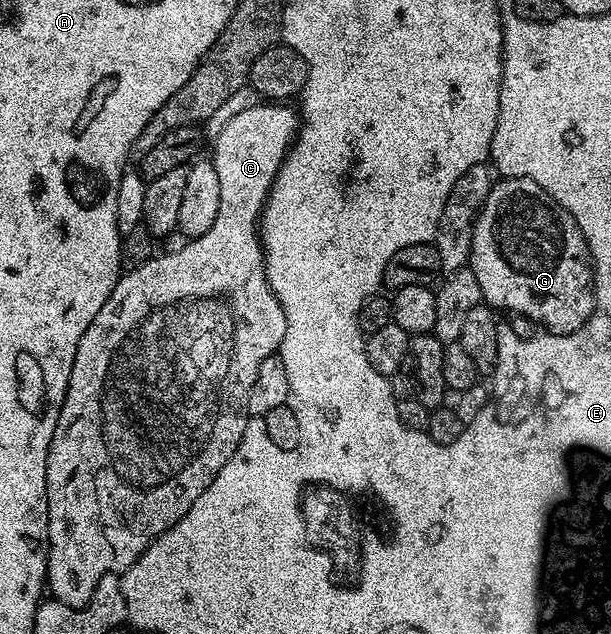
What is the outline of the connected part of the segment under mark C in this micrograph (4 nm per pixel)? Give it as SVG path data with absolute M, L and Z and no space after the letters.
M258 104L240 112L233 120L225 124L219 134L214 135L215 151L209 154L209 161L217 168L217 180L221 183L221 208L217 208L217 220L213 220L213 228L199 238L190 239L180 250L171 250L168 254L159 254L148 262L140 264L120 277L119 283L113 288L109 300L93 316L89 328L81 336L81 344L77 344L77 356L73 356L73 372L69 372L69 388L65 392L63 407L57 420L57 428L53 432L53 440L47 457L47 523L49 524L49 540L47 541L47 580L46 585L53 593L54 601L63 602L66 606L85 606L91 601L93 592L106 574L119 574L128 570L134 562L147 551L152 542L157 541L163 533L189 508L193 508L193 500L213 484L217 472L229 464L229 456L237 452L237 444L241 444L241 436L245 436L245 424L249 417L247 401L249 388L253 388L253 380L257 380L257 372L261 363L278 351L283 342L287 321L285 312L273 292L263 267L263 244L259 241L259 218L263 215L263 207L271 194L271 185L287 158L287 152L295 141L301 118L287 104Z

